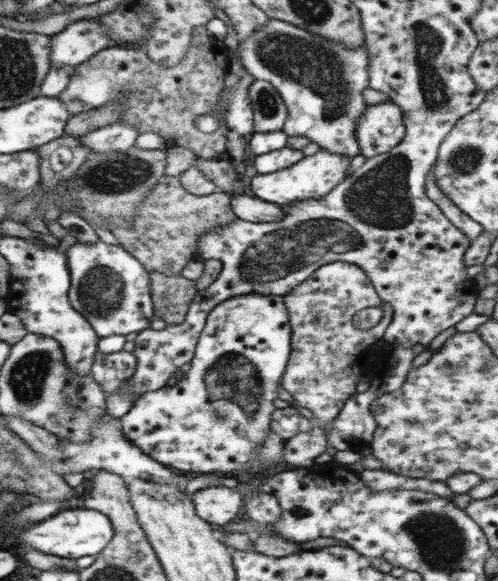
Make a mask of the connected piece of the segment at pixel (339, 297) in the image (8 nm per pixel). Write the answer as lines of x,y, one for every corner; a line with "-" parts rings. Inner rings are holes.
336,261
320,266
302,284
284,293
282,297
288,309
292,331
290,360
288,360
284,378
282,378
282,387
293,396
300,407
312,411
315,418
311,421
312,430
299,432
296,436
292,436
292,438
283,443
283,463
287,467
301,468
312,465
317,456
326,452
327,435
324,429
320,427
324,427
338,417
345,402
352,394
357,393
357,385
354,382
350,382
352,371
346,367
346,362
342,362
342,360
348,360
349,354
352,356
352,365
355,364
357,369
361,370
360,360
365,355
372,354
376,350
377,343
383,341
384,333
393,317
391,310
385,309
383,317
376,326
362,330
353,325
352,317
355,316
356,312
370,307
381,306
382,301
365,272
358,265
349,262

